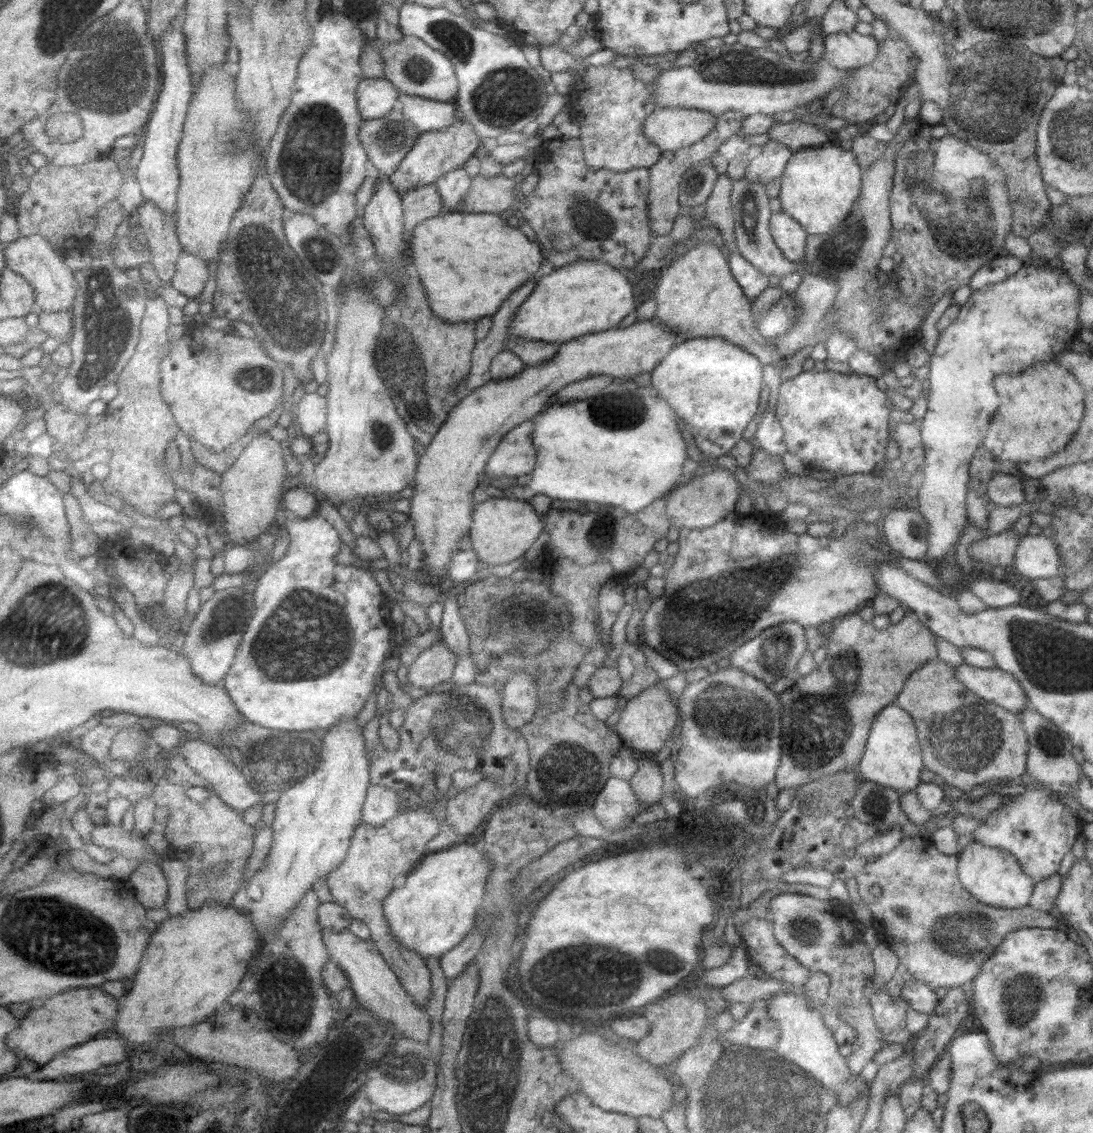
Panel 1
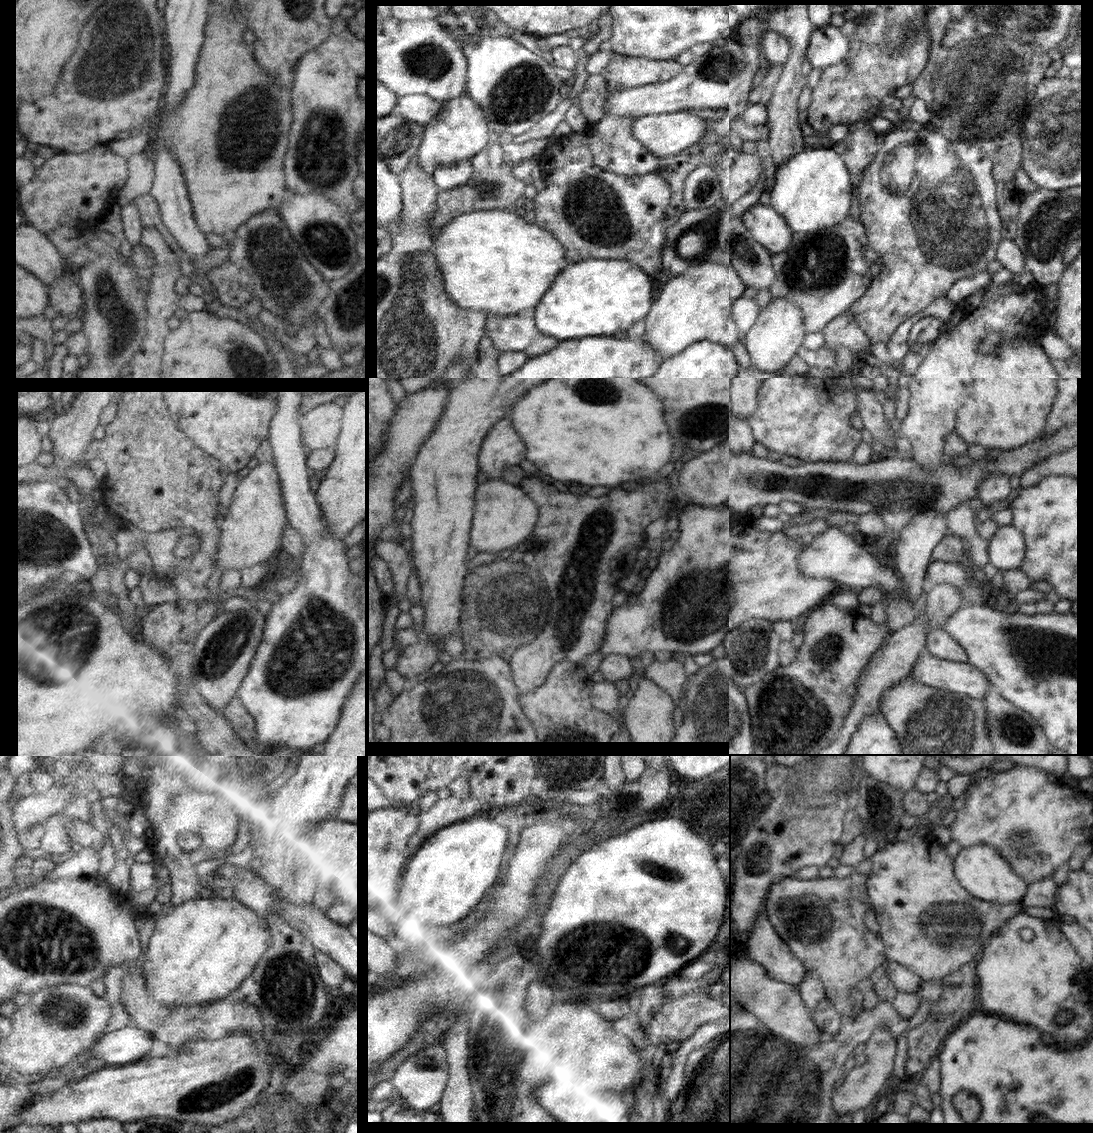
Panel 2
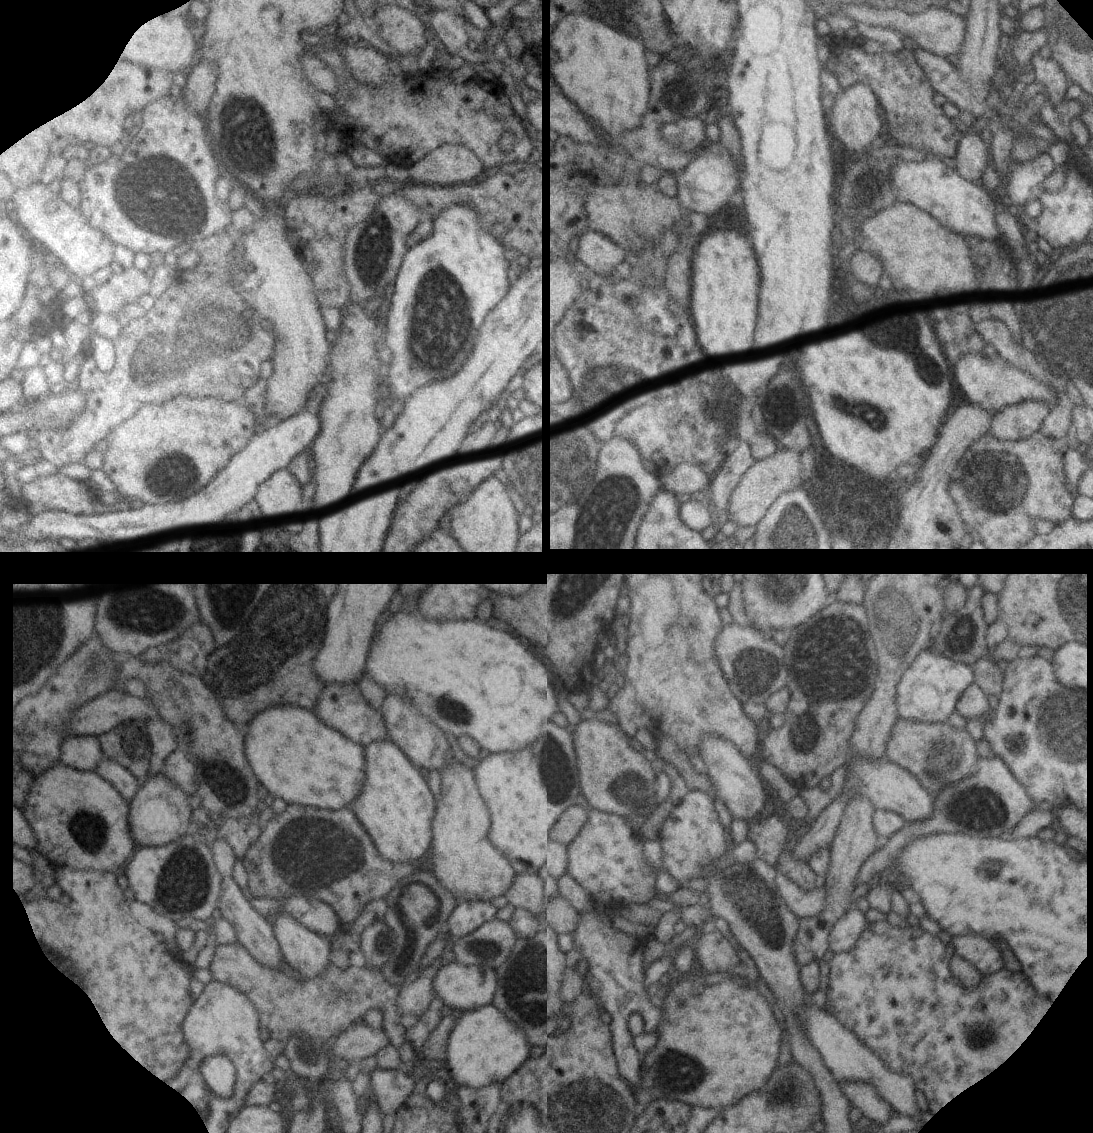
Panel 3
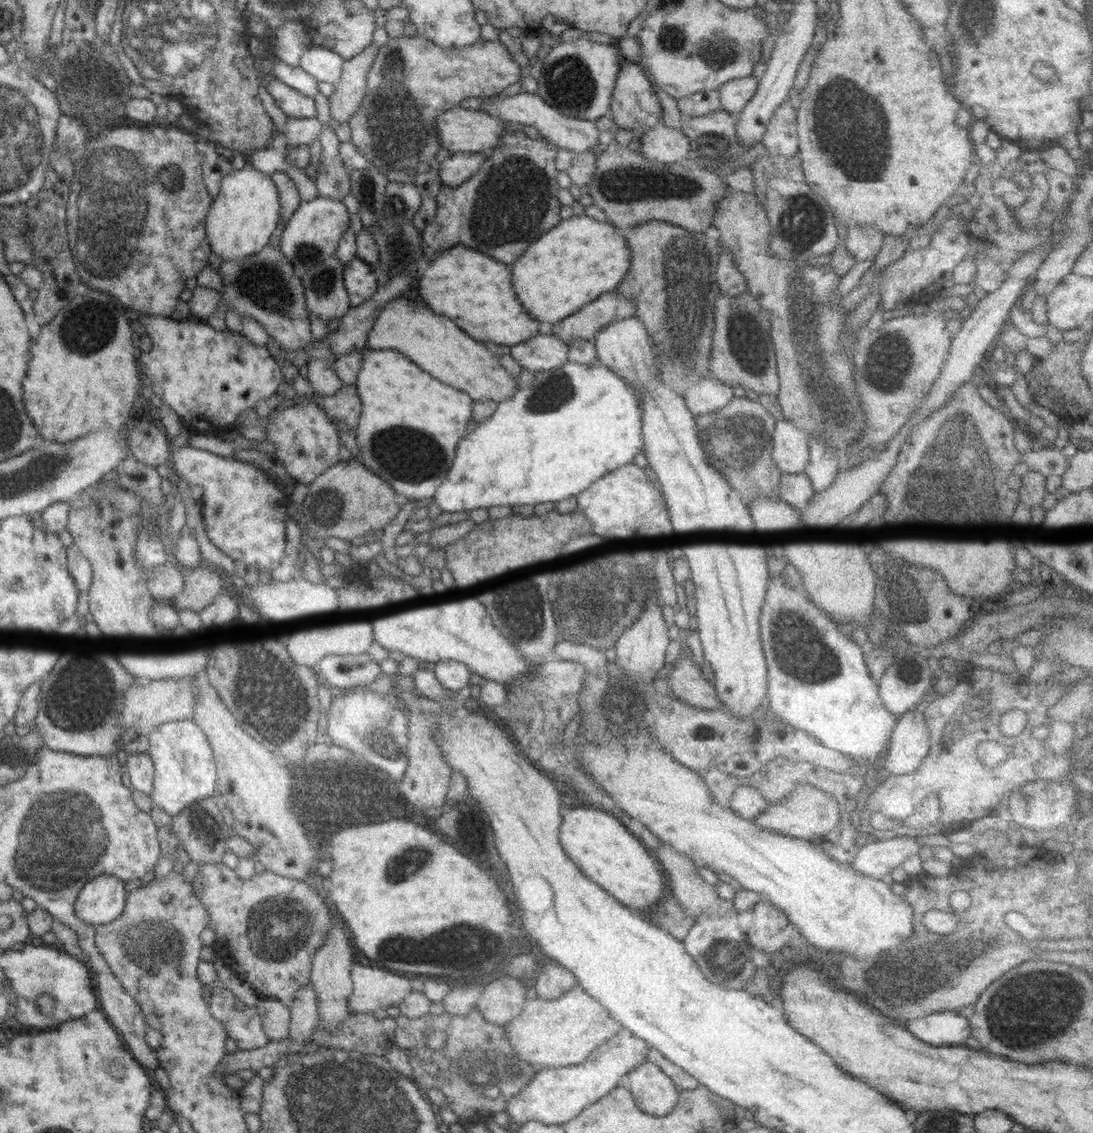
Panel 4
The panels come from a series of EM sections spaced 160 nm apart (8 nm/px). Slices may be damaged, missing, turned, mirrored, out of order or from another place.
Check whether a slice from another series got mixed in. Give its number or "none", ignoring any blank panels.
none

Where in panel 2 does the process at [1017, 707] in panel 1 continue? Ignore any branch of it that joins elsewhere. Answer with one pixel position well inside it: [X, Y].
[933, 672]

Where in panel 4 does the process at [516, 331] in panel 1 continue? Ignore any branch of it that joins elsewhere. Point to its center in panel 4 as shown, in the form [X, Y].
[471, 290]

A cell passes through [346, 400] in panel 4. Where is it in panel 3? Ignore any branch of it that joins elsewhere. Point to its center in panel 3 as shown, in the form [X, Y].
[568, 823]

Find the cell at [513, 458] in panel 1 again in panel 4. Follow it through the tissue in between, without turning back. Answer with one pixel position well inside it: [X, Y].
[624, 506]

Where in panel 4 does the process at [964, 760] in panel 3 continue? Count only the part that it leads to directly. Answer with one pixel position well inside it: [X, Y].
[145, 706]

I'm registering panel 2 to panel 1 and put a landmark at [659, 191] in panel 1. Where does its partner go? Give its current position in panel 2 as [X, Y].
[666, 193]

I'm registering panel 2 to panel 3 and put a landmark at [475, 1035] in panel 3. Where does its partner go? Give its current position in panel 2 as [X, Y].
[807, 199]

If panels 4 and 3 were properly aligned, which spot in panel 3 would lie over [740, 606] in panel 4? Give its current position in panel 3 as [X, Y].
[457, 381]

